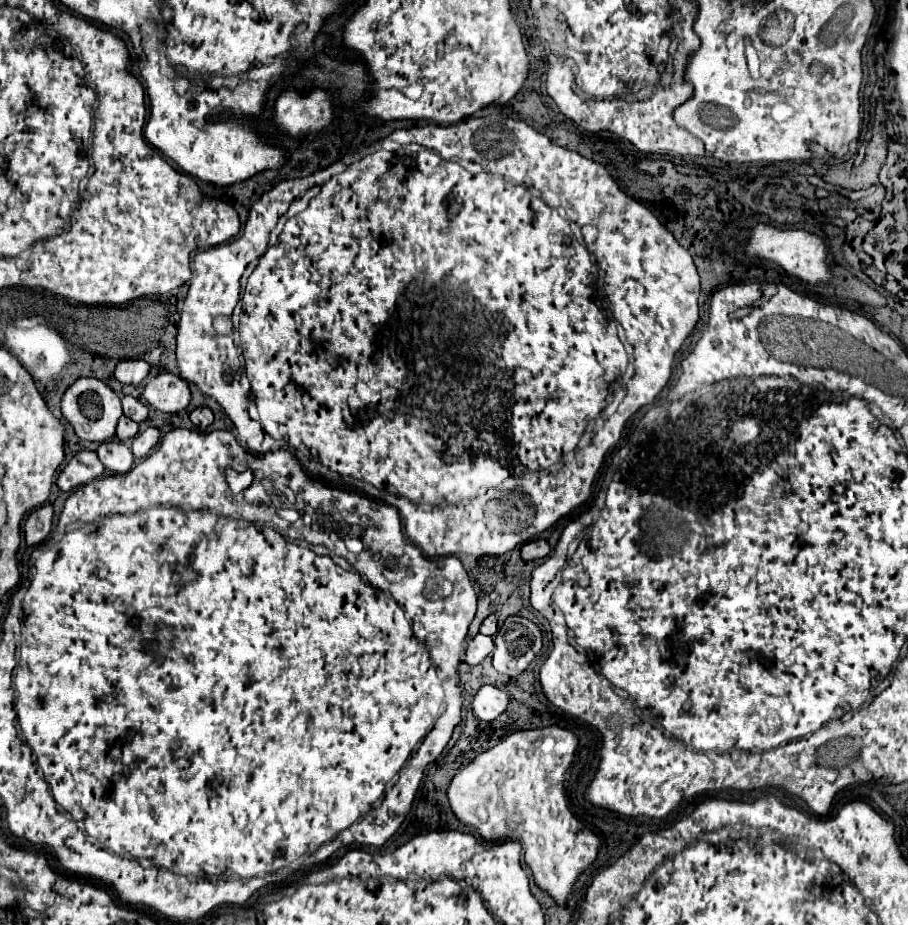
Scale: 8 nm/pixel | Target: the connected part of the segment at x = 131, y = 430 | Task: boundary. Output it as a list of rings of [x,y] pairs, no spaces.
[[[122,416],[118,420],[118,426],[116,426],[116,436],[120,440],[128,440],[128,438],[134,438],[138,434],[138,424],[126,416]]]

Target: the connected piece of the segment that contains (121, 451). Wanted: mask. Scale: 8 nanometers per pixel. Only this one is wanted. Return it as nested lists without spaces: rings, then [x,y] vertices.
[[[102,442],[98,446],[96,454],[98,454],[100,462],[104,464],[104,468],[114,474],[124,474],[134,464],[134,456],[132,456],[130,448],[124,446],[122,442]]]

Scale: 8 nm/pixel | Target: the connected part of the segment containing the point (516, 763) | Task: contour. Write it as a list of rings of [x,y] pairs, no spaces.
[[[560,726],[514,732],[494,748],[476,756],[470,766],[452,778],[452,784],[448,788],[450,808],[456,818],[476,828],[486,842],[516,838],[522,844],[524,860],[532,868],[536,884],[546,890],[558,904],[566,902],[566,898],[572,894],[576,878],[596,860],[600,848],[600,838],[584,828],[584,824],[570,812],[564,792],[564,772],[574,762],[576,746],[578,738]]]

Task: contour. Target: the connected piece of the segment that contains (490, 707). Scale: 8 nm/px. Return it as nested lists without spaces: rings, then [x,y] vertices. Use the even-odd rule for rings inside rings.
[[[486,684],[474,696],[472,714],[480,722],[492,722],[506,710],[506,706],[508,706],[508,694]]]

